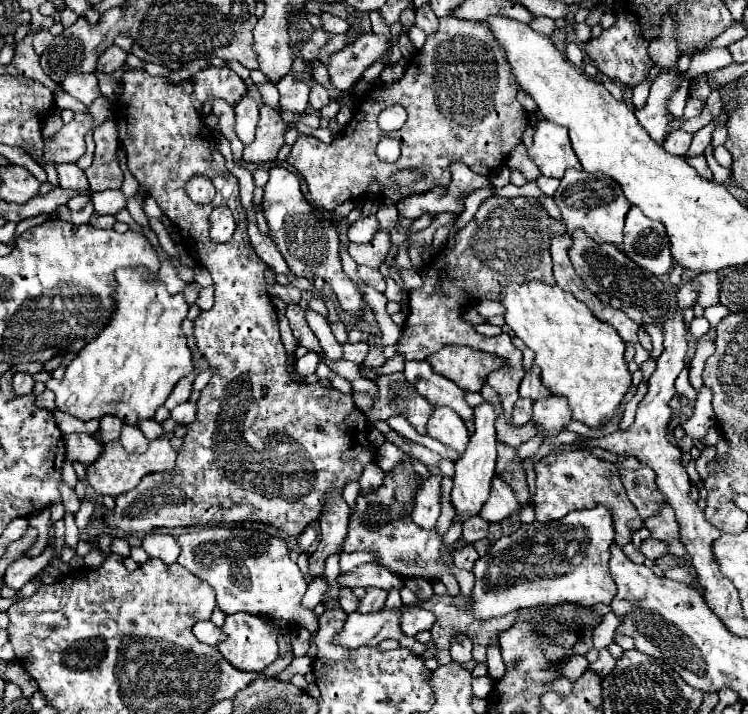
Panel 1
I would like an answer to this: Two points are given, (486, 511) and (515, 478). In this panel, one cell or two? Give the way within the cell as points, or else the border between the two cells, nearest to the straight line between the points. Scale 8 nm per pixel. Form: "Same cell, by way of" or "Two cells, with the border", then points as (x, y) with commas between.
Two cells, with the border (496, 476), (501, 477), (513, 490), (514, 496), (520, 505), (517, 512)

